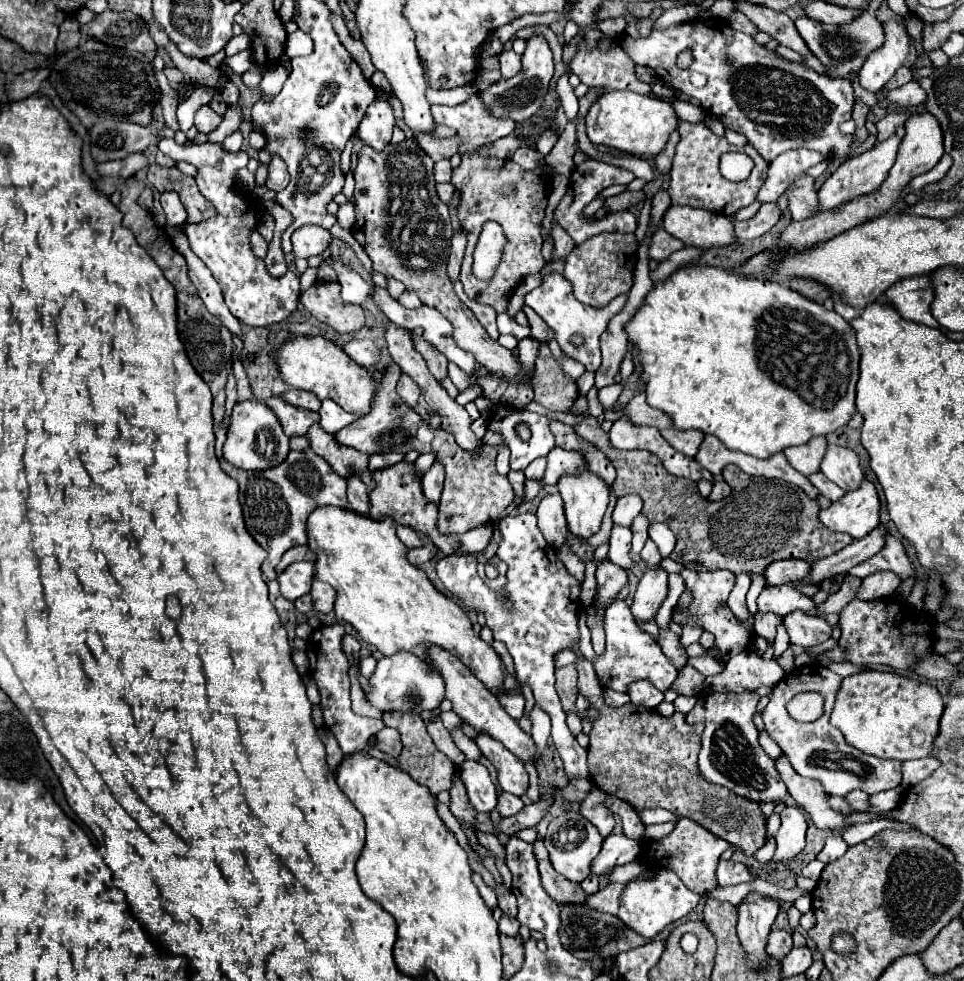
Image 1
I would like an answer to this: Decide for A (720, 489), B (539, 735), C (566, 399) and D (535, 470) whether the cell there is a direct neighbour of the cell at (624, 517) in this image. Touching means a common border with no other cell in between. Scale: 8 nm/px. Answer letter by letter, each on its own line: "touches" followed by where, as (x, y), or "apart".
A: apart
B: apart
C: apart
D: apart

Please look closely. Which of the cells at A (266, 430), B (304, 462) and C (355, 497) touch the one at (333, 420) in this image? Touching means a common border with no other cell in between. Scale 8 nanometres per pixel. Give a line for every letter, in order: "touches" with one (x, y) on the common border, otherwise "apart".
A: apart
B: apart
C: apart

